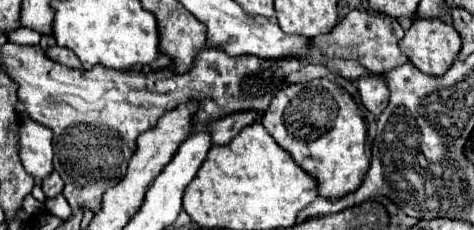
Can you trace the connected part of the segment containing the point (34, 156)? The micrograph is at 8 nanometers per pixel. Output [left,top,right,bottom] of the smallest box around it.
[18,119,52,179]

